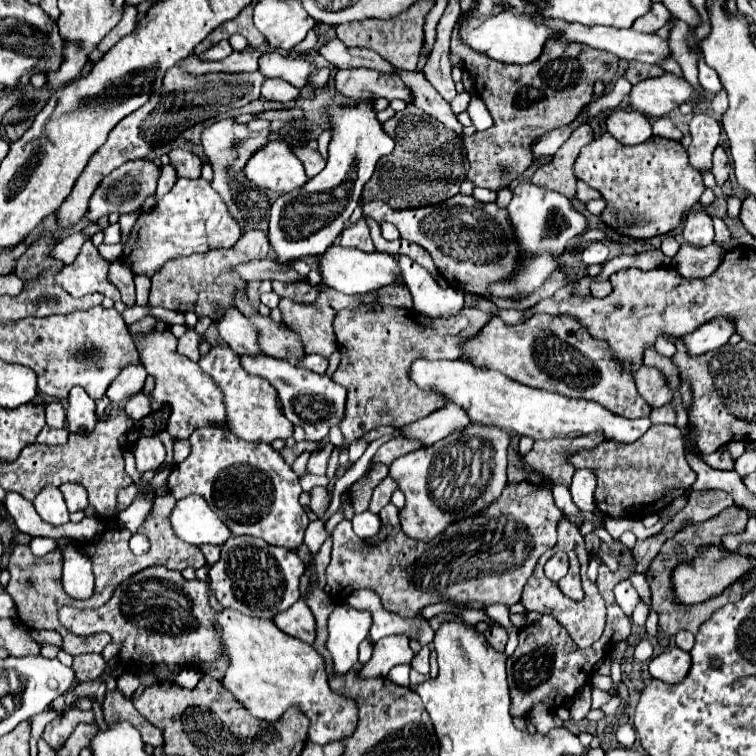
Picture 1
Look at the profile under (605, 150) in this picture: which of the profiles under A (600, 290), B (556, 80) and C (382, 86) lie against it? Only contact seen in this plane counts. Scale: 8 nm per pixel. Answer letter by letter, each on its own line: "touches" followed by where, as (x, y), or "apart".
A: apart
B: apart
C: apart

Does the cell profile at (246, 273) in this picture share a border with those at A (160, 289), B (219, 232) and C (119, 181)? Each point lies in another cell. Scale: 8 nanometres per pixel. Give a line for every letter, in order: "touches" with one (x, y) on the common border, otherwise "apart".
A: touches (240, 263)
B: apart
C: apart

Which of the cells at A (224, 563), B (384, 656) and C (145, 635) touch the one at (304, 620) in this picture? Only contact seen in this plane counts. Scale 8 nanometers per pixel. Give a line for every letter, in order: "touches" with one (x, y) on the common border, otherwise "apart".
A: touches (286, 609)
B: apart
C: touches (290, 635)

